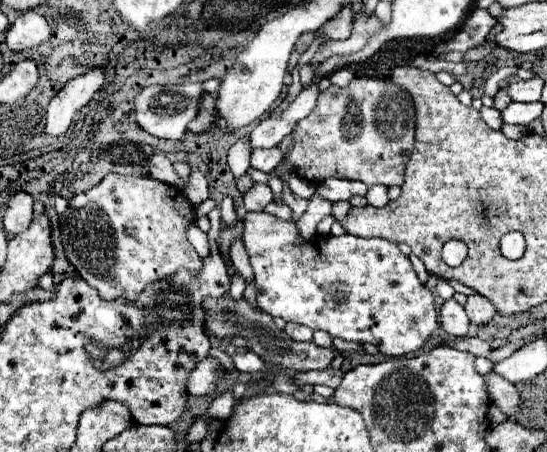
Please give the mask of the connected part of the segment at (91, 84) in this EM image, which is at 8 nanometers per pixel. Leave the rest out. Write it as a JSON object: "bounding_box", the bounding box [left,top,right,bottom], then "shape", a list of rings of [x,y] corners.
{"bounding_box":[46,68,106,136],"shape":[[[90,68],[88,72],[68,80],[64,88],[48,104],[46,134],[50,136],[64,134],[72,124],[74,114],[102,88],[104,82],[106,82],[104,68]]]}

